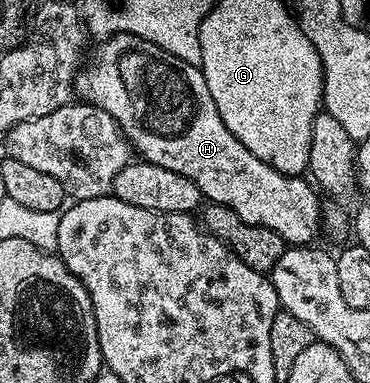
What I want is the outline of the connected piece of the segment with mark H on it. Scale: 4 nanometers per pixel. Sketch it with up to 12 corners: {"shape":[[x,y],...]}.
{"shape":[[112,34],[74,93],[142,161],[292,247],[321,234],[306,177],[225,128],[199,66]]}

